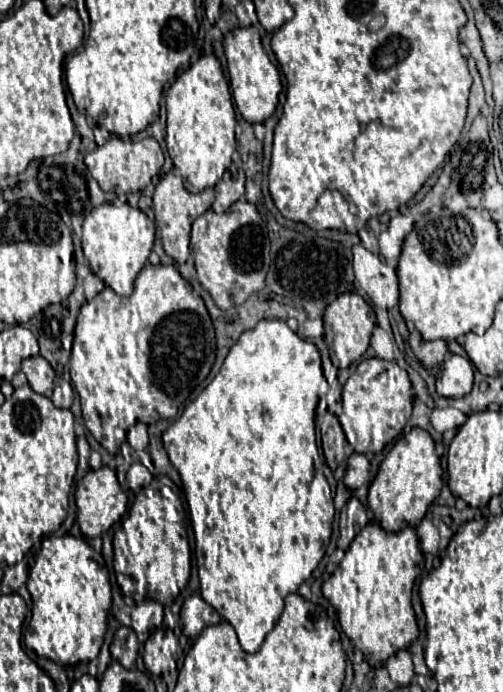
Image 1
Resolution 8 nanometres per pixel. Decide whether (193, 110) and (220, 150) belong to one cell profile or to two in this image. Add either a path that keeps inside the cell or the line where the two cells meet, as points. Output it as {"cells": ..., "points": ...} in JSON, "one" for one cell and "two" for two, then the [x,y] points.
{"cells":"one","points":[[195,105],[205,114],[219,142]]}

